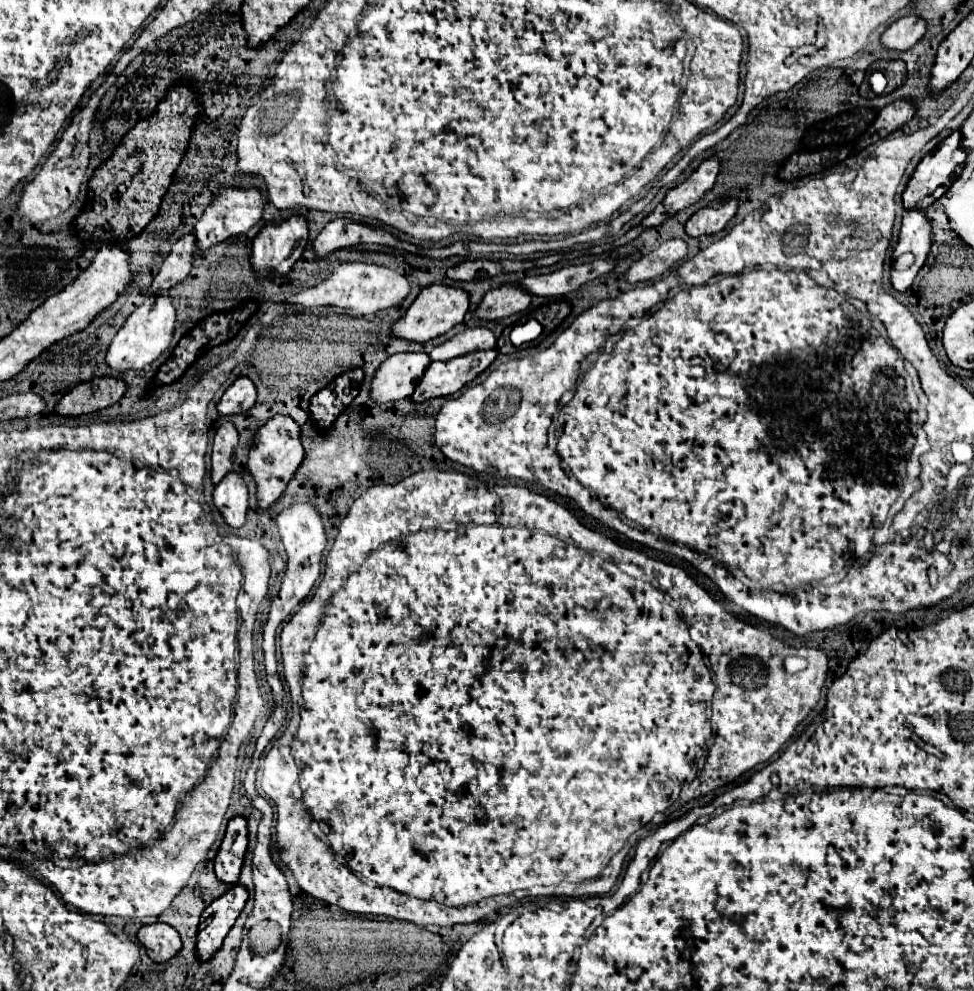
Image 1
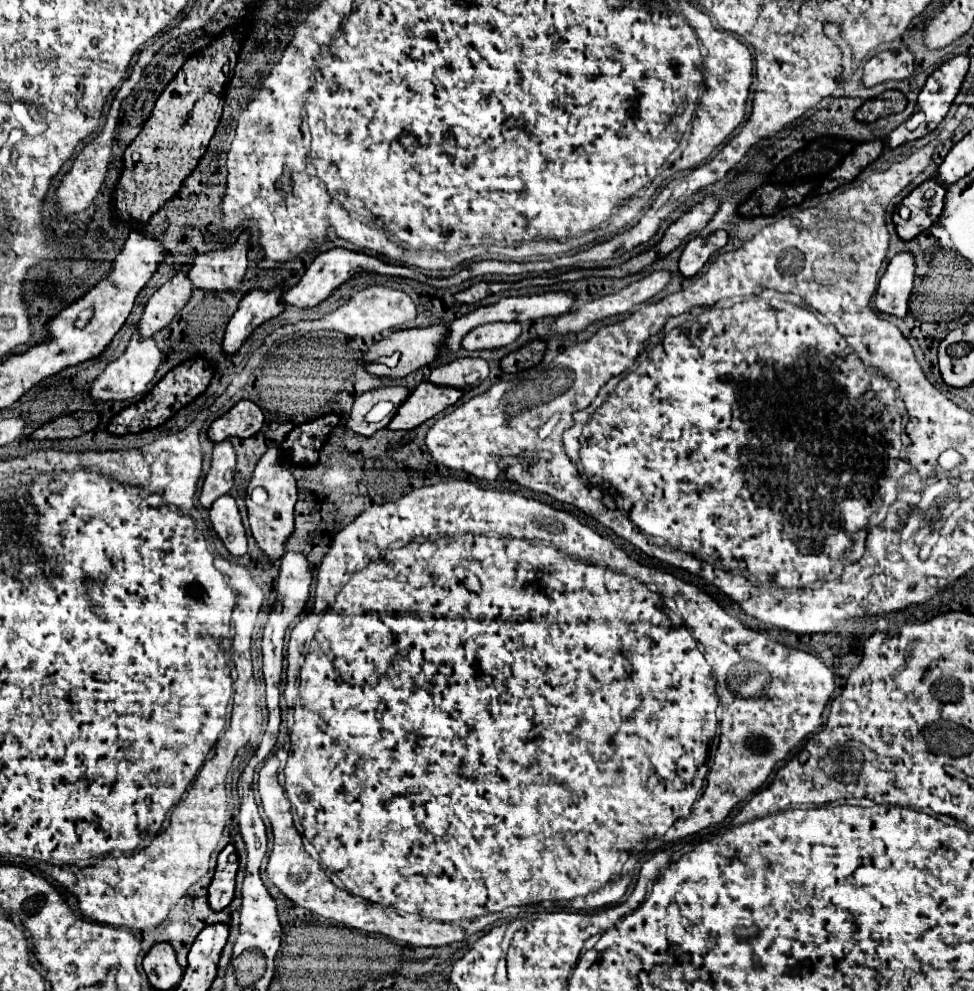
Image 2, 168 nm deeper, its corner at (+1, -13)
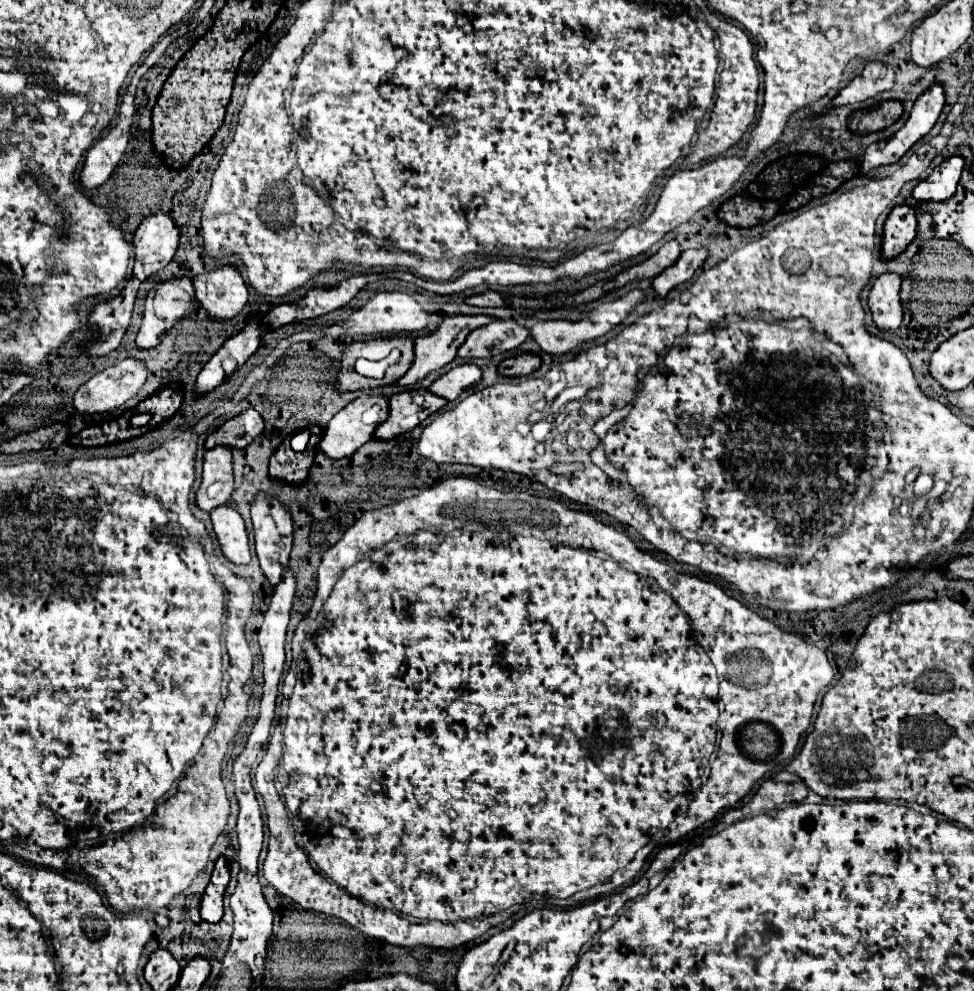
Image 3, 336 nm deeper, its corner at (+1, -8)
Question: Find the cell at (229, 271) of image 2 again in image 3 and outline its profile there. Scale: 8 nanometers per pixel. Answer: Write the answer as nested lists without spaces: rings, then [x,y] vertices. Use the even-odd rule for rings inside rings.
[[[228,265],[198,275],[192,283],[198,303],[214,321],[228,321],[236,317],[248,301],[248,289],[240,271]]]

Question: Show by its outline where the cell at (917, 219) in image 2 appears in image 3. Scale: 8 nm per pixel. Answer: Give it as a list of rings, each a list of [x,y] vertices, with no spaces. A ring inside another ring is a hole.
[[[898,205],[892,209],[884,223],[882,233],[882,259],[892,259],[900,255],[916,235],[916,213],[908,205]]]

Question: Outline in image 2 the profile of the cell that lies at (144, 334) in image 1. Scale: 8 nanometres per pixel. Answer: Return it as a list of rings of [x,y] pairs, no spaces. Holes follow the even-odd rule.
[[[136,330],[134,336],[132,336],[132,340],[130,340],[130,344],[128,344],[128,348],[126,348],[126,352],[120,358],[116,358],[114,362],[110,362],[104,368],[104,372],[92,382],[90,394],[92,394],[92,398],[104,400],[104,402],[108,402],[108,400],[128,400],[128,398],[134,398],[134,396],[138,396],[138,394],[142,394],[146,390],[146,386],[154,378],[160,362],[162,362],[162,352],[160,352],[156,340],[154,338],[144,340],[140,336],[140,332]]]

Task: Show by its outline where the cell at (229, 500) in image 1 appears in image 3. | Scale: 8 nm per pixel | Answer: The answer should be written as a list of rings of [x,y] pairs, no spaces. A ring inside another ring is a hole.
[[[222,505],[222,507],[216,507],[210,513],[210,517],[212,517],[214,533],[218,537],[218,543],[220,543],[224,557],[234,565],[250,563],[248,533],[246,533],[244,519],[240,517],[240,513]]]

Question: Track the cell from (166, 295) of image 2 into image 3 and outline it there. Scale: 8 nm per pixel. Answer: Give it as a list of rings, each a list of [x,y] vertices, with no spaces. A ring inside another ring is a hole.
[[[148,309],[144,311],[144,321],[142,321],[142,327],[138,331],[138,337],[136,337],[136,347],[138,349],[154,349],[158,343],[160,343],[160,337],[164,333],[168,333],[172,329],[174,323],[168,323],[164,319],[158,319],[154,315],[154,309]]]

